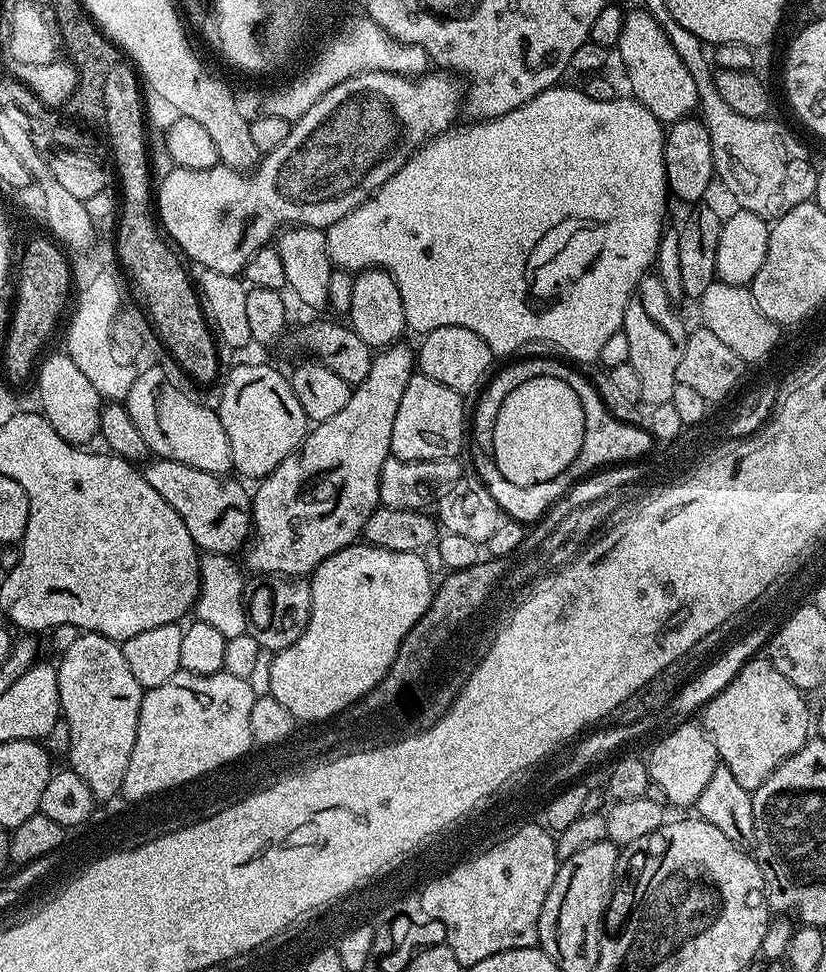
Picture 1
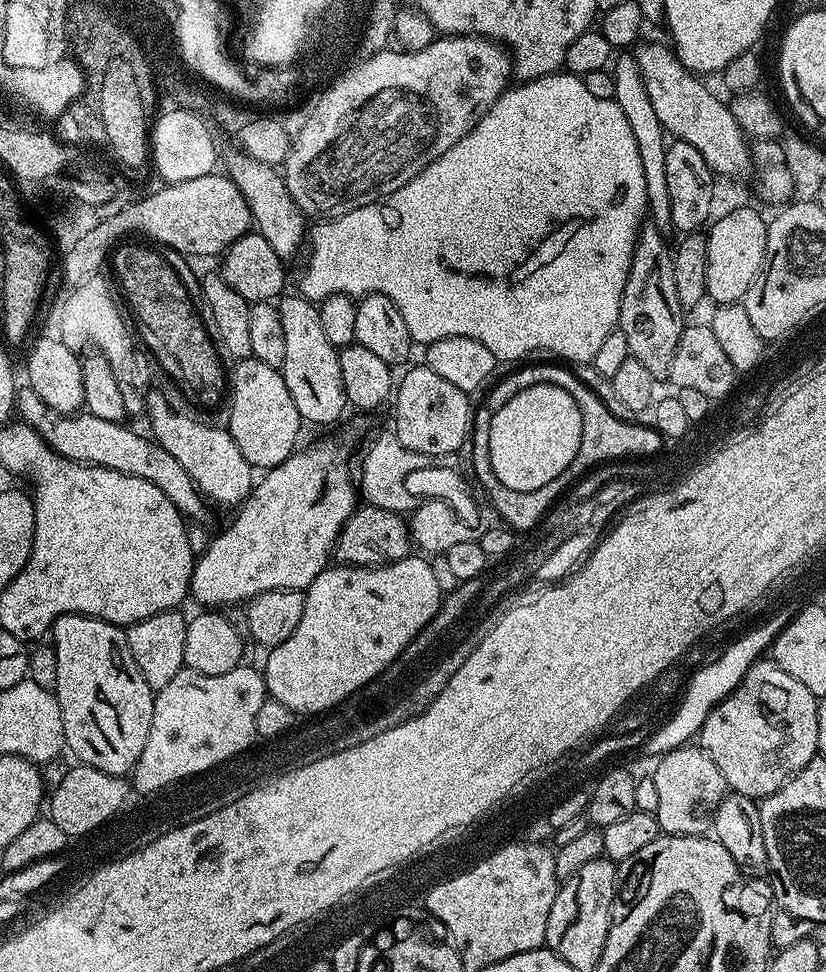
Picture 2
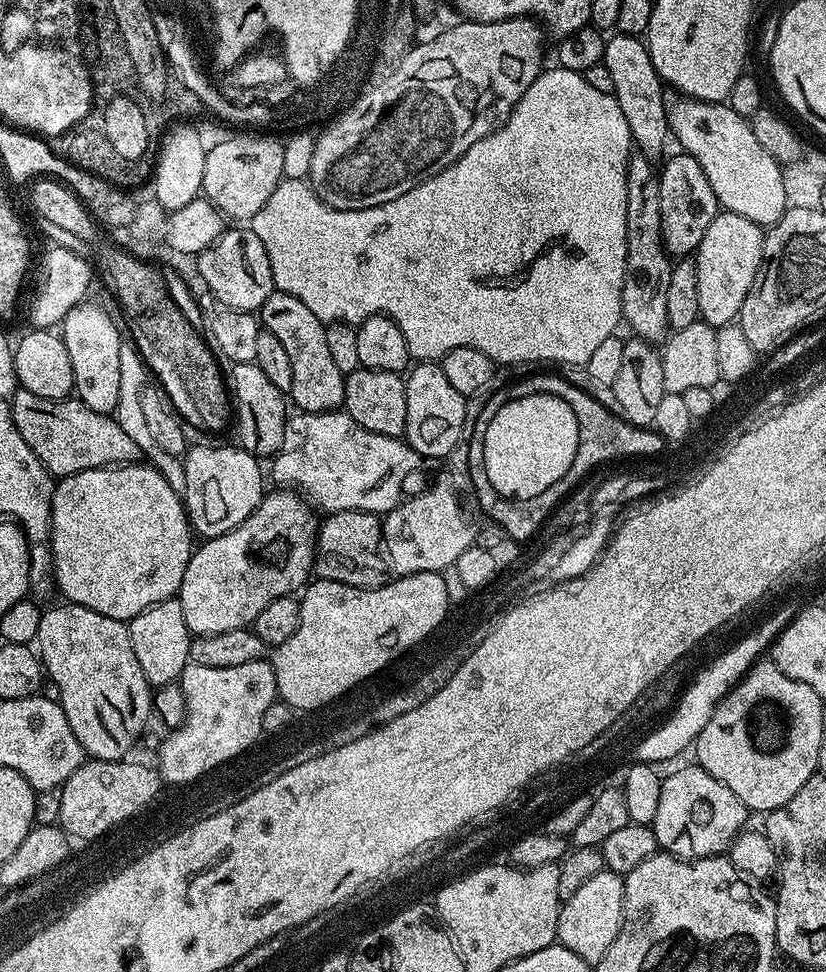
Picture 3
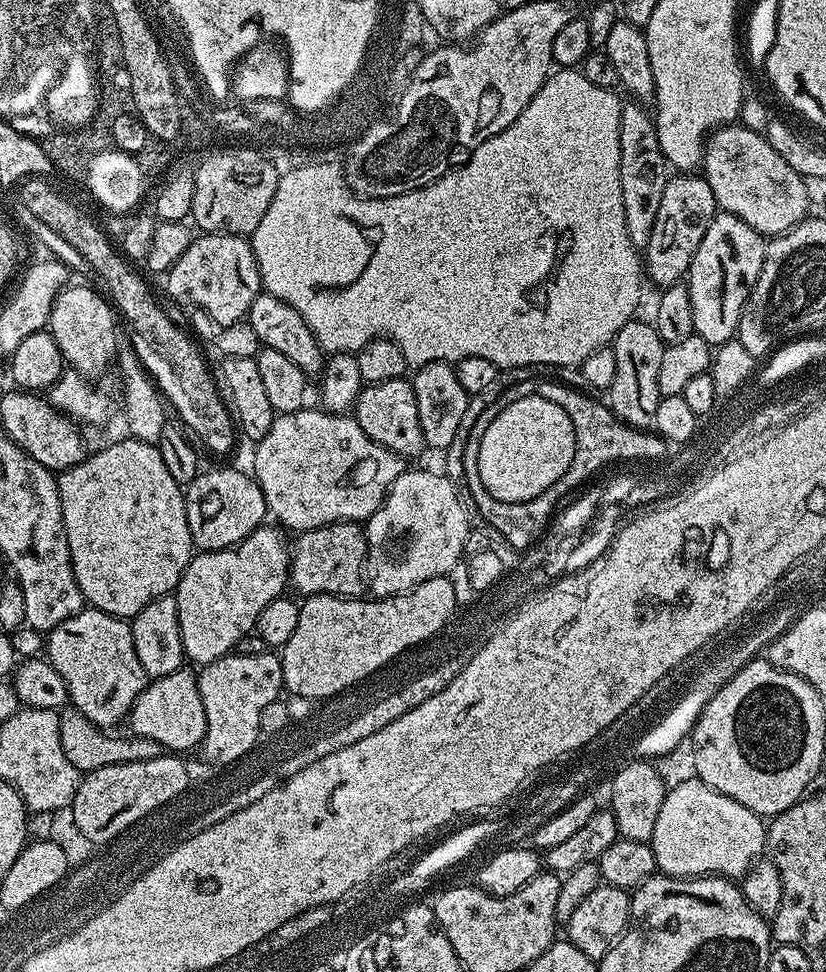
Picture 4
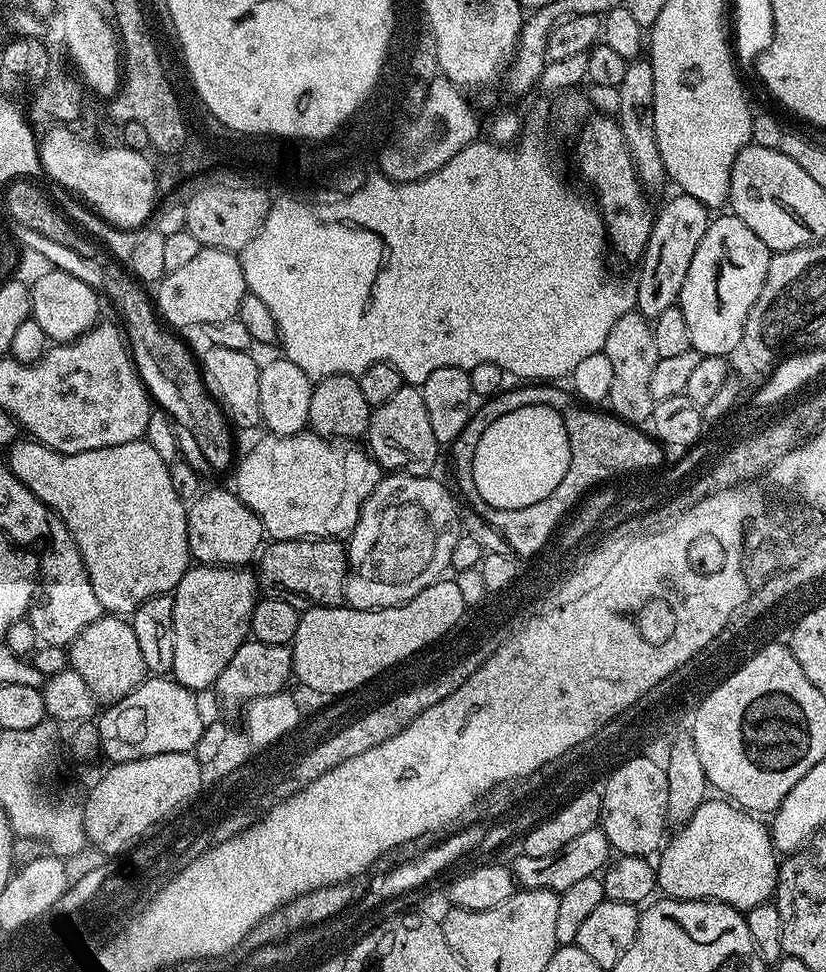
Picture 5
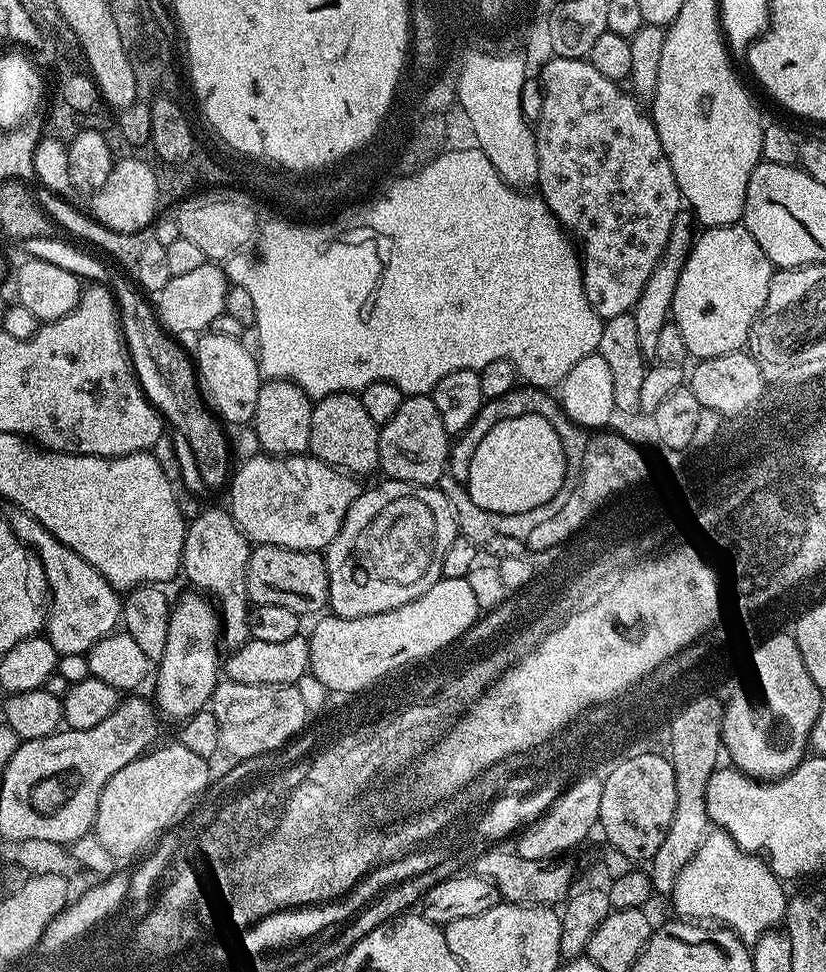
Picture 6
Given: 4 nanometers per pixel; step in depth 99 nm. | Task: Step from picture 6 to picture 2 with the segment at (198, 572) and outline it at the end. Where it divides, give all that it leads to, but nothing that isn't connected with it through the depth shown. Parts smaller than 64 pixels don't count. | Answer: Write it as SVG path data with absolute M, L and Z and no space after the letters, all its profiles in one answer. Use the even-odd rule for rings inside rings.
M149 391L146 397L148 420L152 423L151 435L156 443L174 454L176 461L185 468L197 488L211 503L213 500L216 504L225 504L228 508L233 507L232 509L243 504L252 493L254 469L250 462L246 462L246 458L242 458L242 450L238 450L227 427L215 428L214 425L203 424L184 412L175 412L171 402L162 393L154 391Z

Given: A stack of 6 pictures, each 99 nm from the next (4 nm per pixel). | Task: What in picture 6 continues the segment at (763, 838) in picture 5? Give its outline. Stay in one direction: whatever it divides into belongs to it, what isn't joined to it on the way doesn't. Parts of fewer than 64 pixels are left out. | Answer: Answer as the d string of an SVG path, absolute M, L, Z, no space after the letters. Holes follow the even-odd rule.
M712 830L698 846L694 858L682 866L682 874L678 874L674 882L670 900L677 917L692 922L717 920L720 923L717 925L751 946L759 936L773 931L783 921L790 899L784 888L785 885L759 855L743 852L727 834Z

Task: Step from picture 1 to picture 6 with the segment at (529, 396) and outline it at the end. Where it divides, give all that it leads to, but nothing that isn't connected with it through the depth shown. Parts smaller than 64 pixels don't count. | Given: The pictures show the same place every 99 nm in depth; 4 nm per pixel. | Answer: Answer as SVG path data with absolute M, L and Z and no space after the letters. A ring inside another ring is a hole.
M538 414L508 416L482 438L474 458L470 458L467 492L474 505L494 514L522 514L561 495L567 460L562 442L546 419Z

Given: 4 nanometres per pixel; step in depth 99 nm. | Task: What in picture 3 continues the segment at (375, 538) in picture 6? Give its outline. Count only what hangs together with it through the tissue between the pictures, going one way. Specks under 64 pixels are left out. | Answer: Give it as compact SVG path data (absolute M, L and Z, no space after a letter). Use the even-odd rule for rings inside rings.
M436 484L417 496L409 495L393 512L383 517L384 543L382 545L382 556L386 561L386 568L392 571L393 577L409 576L419 572L443 573L444 569L455 565L458 554L466 550L475 542L477 529L472 526L472 520L464 513L460 505L460 496L448 484Z

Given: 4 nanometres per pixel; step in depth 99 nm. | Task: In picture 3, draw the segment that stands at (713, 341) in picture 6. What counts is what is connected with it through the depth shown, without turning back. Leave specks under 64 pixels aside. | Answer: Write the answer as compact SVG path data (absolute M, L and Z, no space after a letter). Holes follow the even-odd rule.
M721 211L710 222L702 242L696 248L694 259L698 274L698 306L700 319L713 328L723 328L733 323L746 302L746 294L760 272L760 263L764 257L764 233L761 225L742 218L742 214Z

